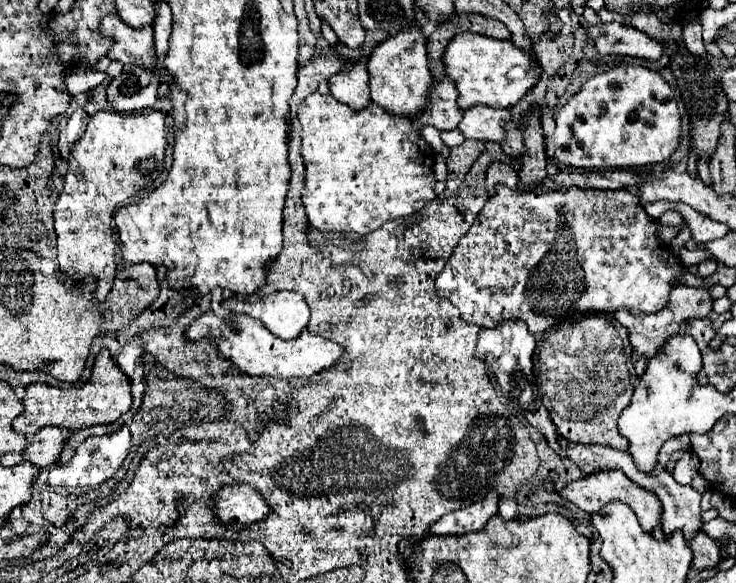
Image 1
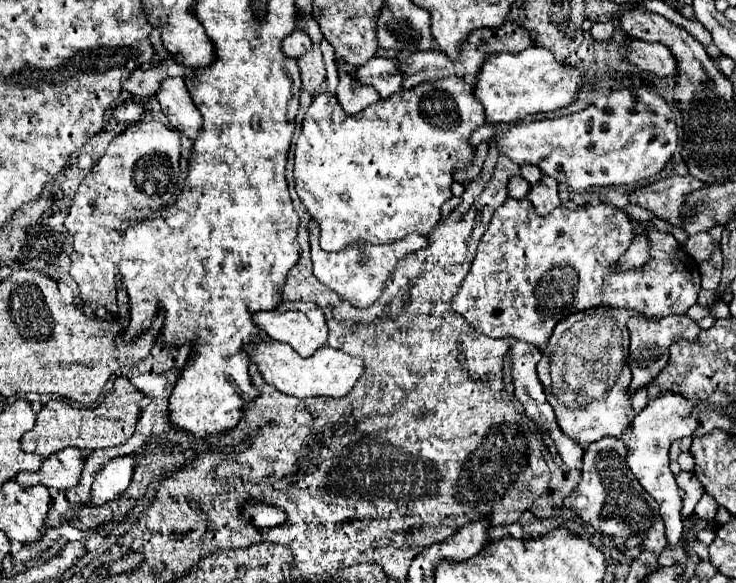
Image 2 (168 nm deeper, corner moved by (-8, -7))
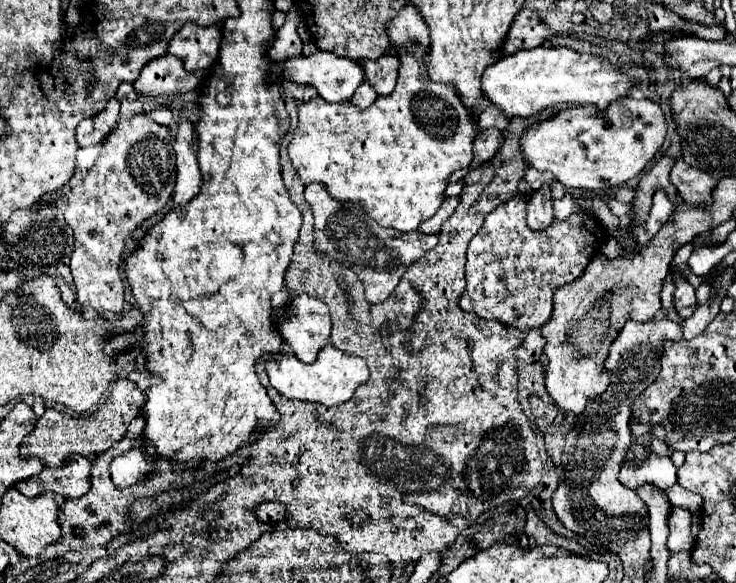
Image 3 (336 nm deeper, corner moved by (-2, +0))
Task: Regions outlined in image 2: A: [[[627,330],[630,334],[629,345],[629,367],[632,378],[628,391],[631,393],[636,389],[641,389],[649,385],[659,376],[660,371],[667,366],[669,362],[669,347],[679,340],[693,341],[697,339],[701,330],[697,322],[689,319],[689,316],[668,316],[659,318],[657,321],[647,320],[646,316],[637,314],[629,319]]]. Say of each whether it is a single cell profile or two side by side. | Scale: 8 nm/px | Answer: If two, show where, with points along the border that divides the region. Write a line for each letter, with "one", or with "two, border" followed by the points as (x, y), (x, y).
A: one

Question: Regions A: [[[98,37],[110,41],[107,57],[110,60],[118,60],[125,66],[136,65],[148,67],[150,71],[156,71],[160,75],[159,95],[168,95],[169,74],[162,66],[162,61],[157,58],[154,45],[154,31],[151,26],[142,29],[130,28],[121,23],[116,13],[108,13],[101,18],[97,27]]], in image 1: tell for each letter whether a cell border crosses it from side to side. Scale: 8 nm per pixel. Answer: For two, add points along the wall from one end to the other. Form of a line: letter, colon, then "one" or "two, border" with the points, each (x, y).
A: one

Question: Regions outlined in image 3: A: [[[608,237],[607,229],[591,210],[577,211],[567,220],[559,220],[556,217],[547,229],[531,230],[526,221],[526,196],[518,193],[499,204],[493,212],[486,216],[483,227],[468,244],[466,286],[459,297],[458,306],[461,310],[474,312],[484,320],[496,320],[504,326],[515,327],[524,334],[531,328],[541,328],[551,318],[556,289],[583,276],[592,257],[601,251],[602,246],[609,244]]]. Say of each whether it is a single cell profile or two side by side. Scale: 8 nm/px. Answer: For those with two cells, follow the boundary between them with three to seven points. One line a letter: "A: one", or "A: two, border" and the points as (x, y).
A: one

